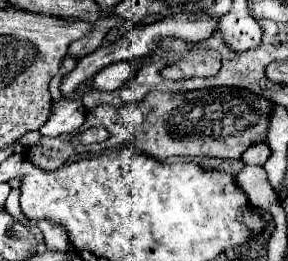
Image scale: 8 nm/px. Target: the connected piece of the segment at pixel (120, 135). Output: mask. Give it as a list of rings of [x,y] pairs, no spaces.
[[[208,87],[186,93],[162,93],[150,91],[142,101],[126,103],[122,107],[114,105],[96,105],[86,115],[86,129],[102,125],[110,131],[106,143],[94,145],[70,145],[72,135],[46,137],[24,151],[24,157],[30,159],[36,167],[54,171],[62,167],[68,157],[78,153],[100,153],[118,145],[130,145],[154,159],[166,157],[224,157],[238,159],[252,143],[266,139],[266,123],[272,111],[272,103],[262,95],[250,95],[246,89],[236,87]]]

